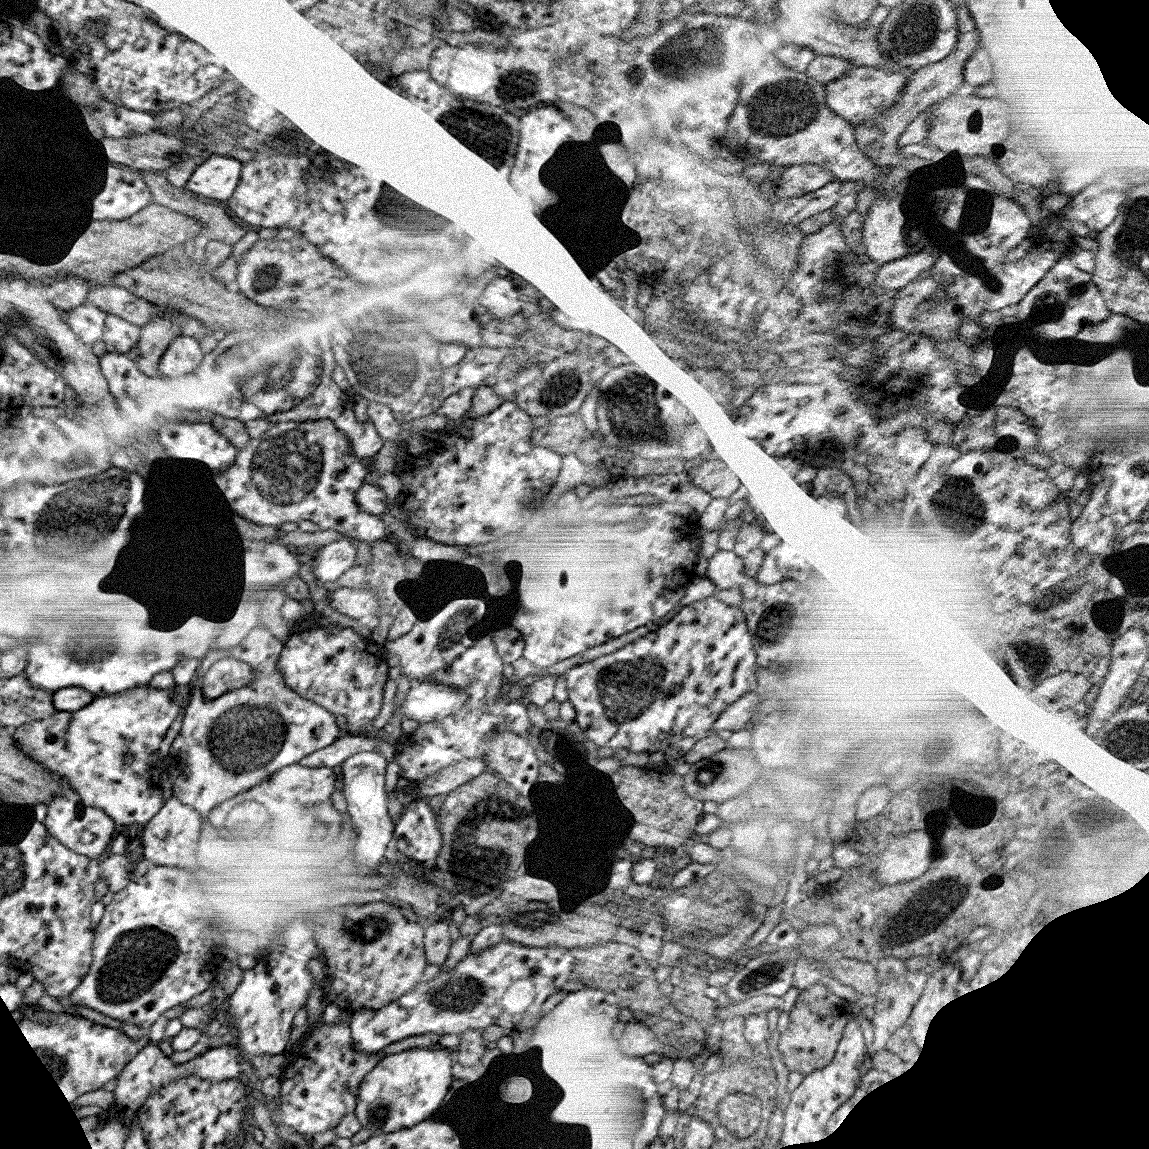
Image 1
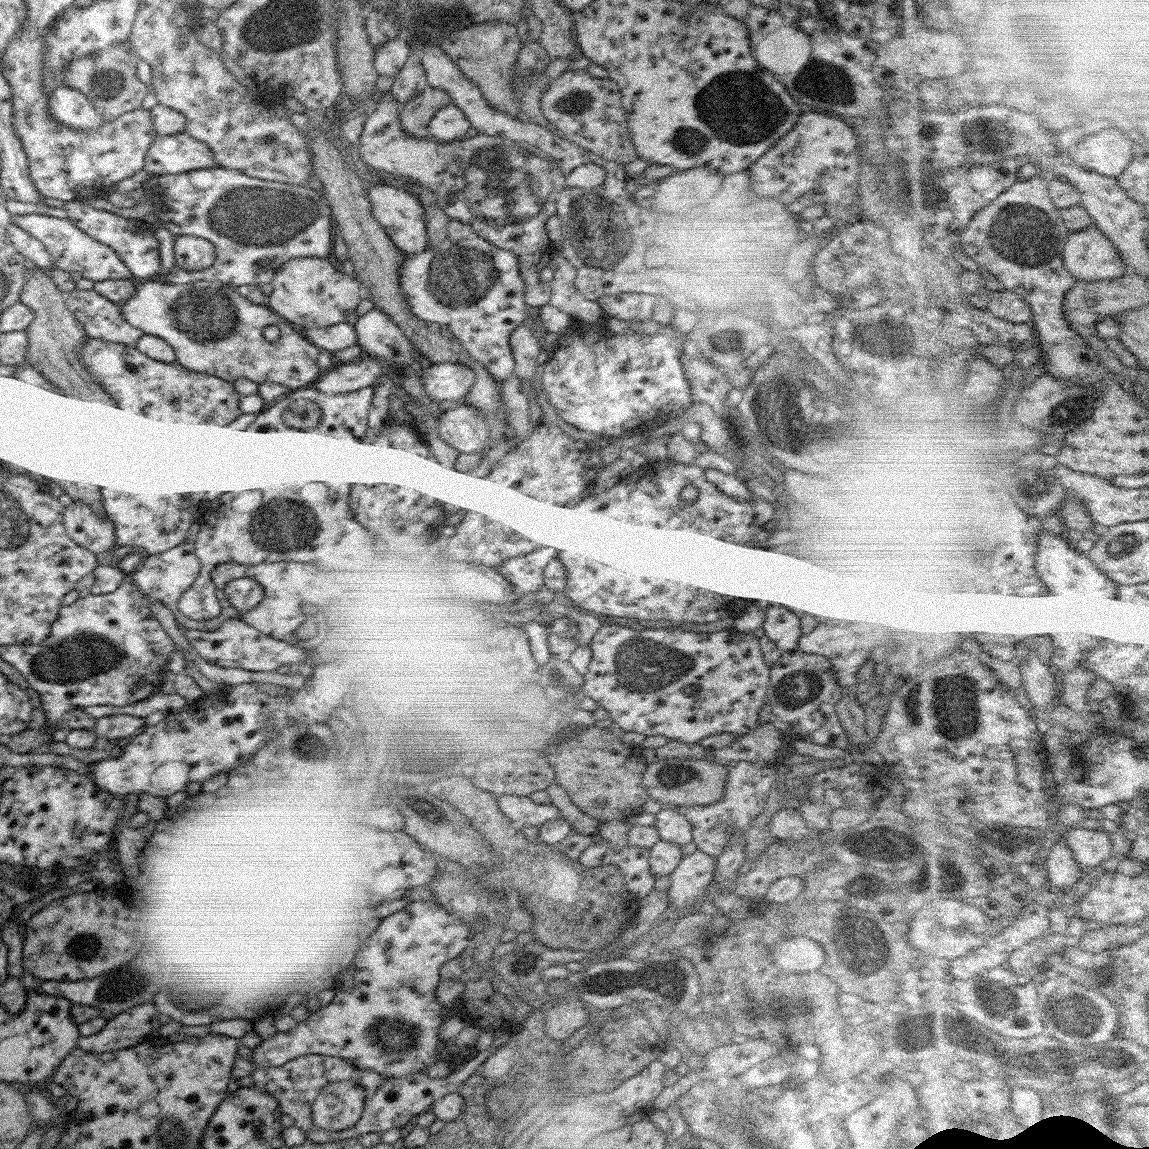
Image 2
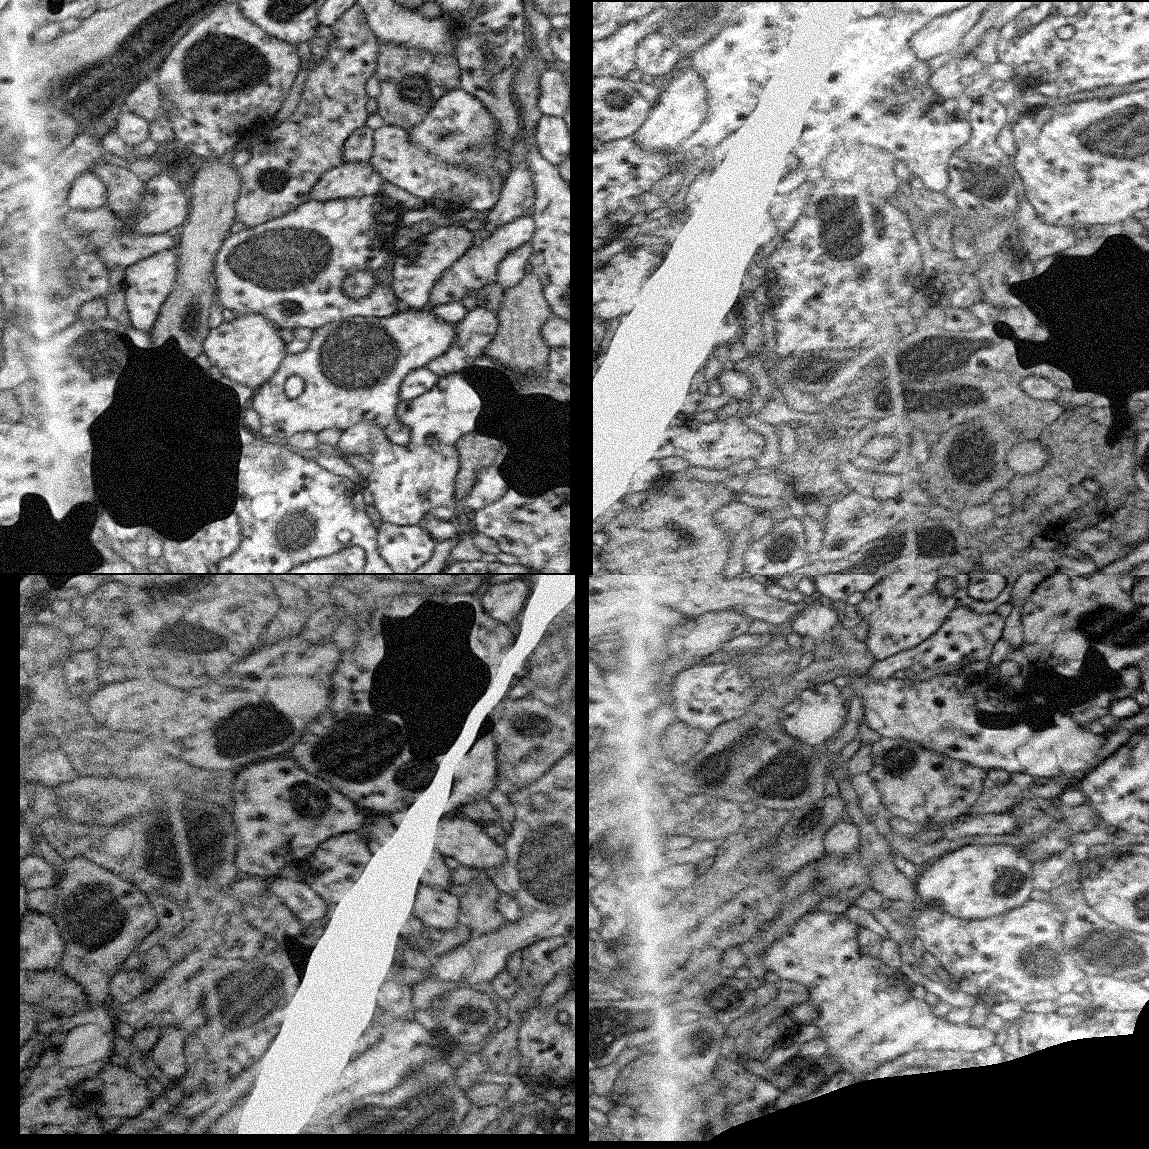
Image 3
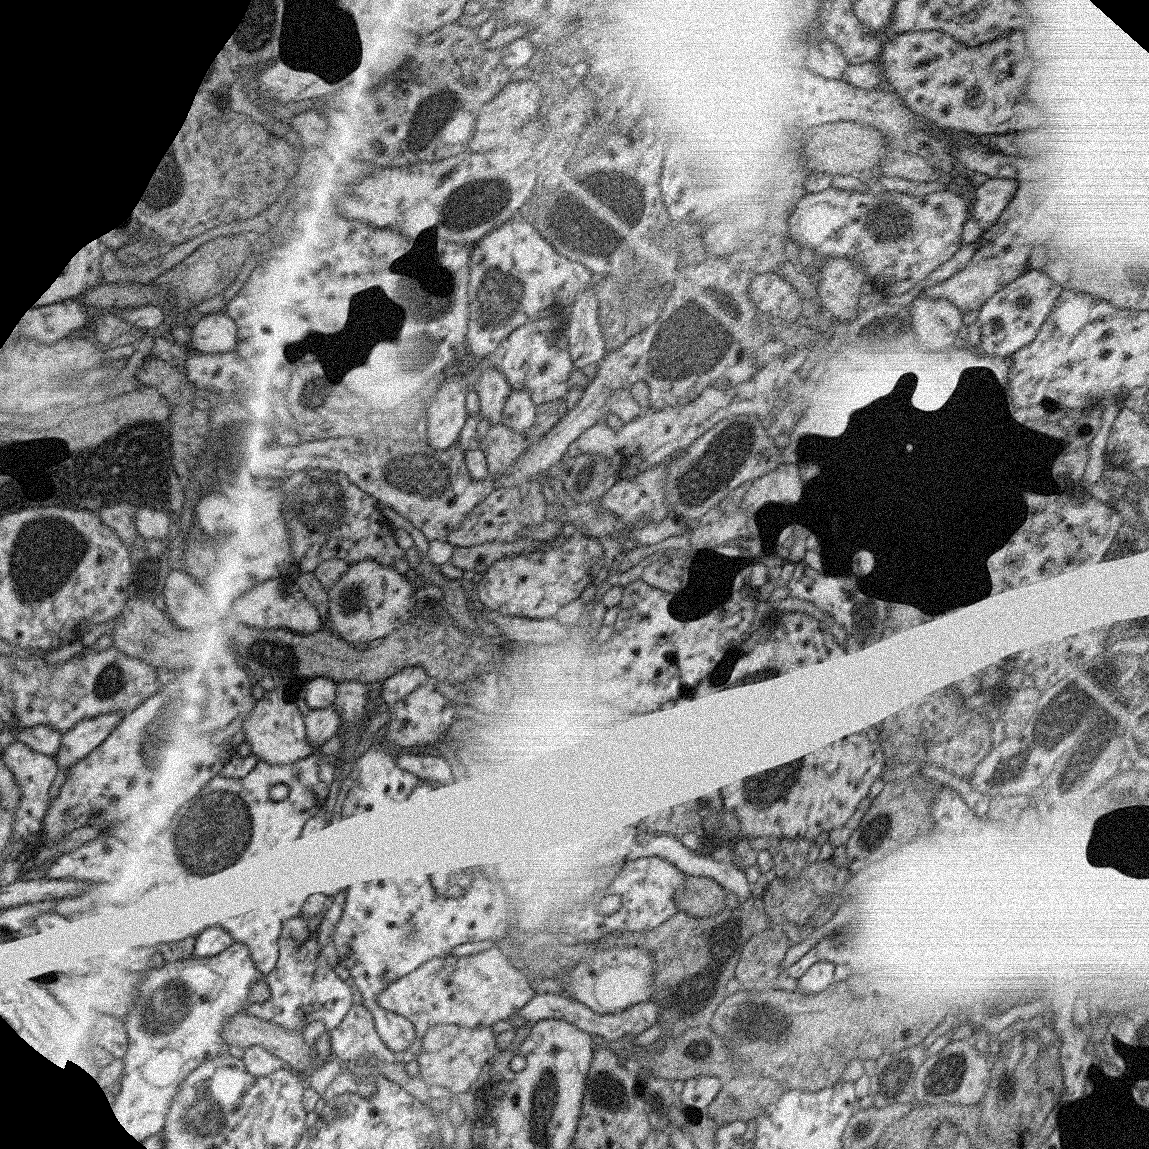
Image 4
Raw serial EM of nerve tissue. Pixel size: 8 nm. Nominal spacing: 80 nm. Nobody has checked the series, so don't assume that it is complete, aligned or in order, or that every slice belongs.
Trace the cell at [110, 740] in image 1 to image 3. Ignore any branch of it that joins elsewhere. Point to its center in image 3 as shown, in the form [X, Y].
[408, 481]

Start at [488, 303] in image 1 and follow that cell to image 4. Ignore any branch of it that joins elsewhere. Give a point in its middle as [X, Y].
[519, 413]

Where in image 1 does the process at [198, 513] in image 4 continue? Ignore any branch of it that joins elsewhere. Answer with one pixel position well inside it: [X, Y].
[185, 351]

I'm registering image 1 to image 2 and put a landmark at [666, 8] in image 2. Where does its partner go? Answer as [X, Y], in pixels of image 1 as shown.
[300, 152]

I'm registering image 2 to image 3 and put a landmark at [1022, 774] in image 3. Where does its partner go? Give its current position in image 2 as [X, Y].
[188, 790]

